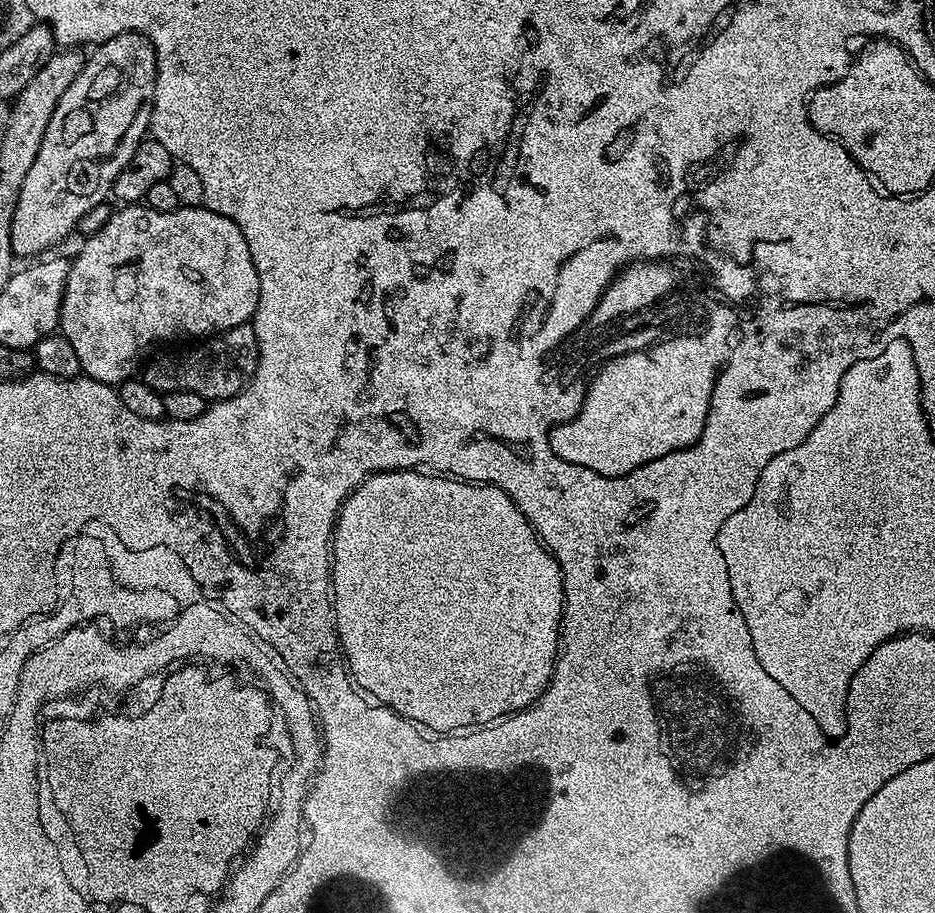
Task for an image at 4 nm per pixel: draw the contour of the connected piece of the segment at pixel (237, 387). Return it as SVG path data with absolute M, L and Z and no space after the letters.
M251 323L234 326L230 330L213 334L193 344L196 344L193 348L172 352L169 356L157 355L143 369L142 378L146 386L161 394L170 392L202 394L204 401L215 402L236 396L252 380L260 351Z

